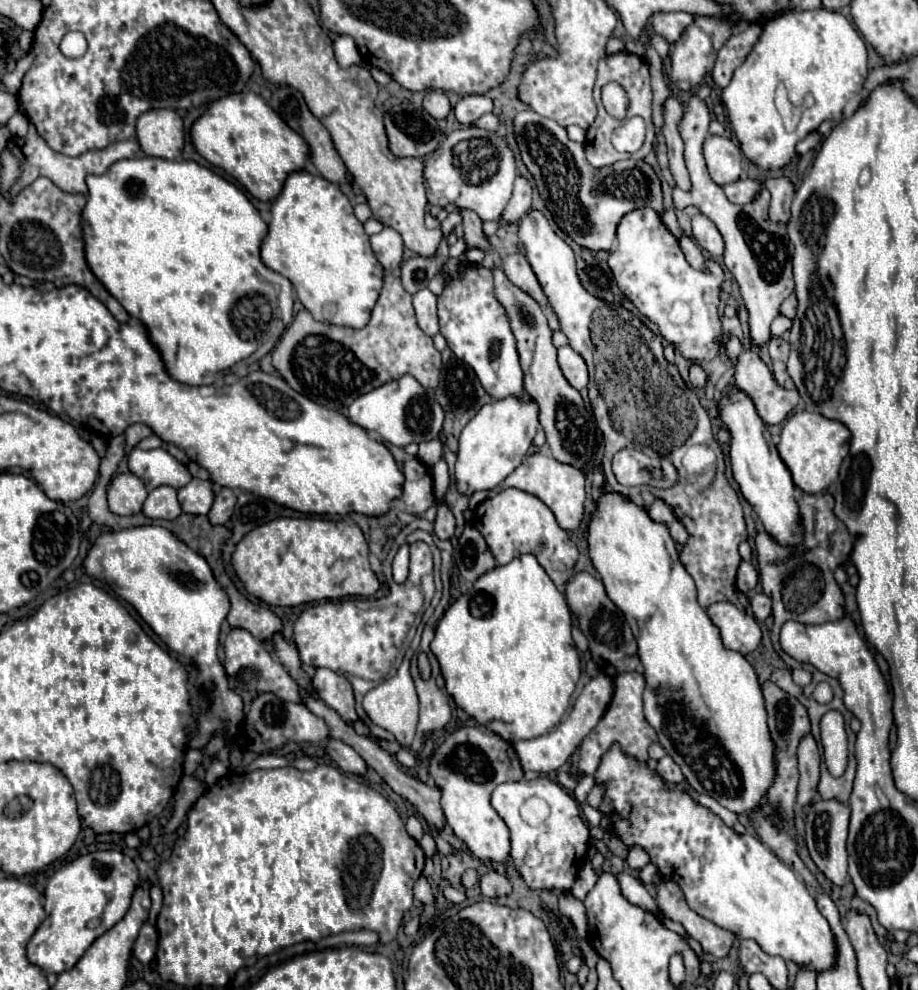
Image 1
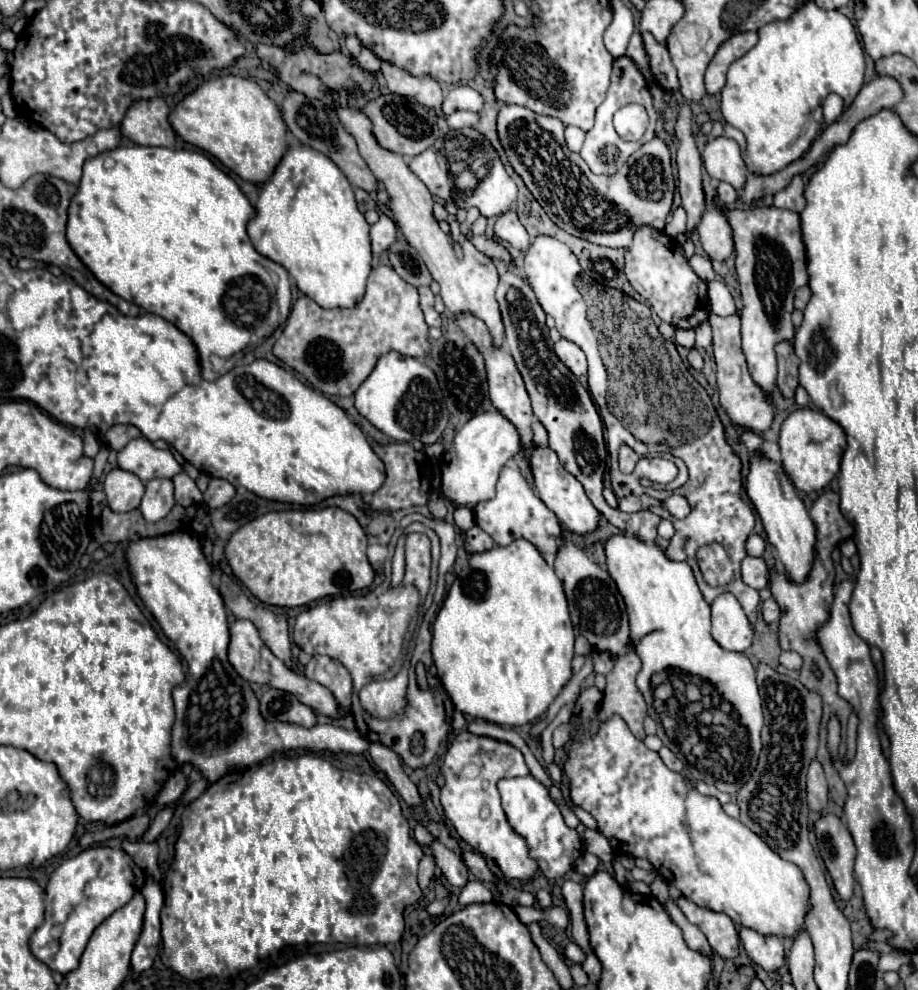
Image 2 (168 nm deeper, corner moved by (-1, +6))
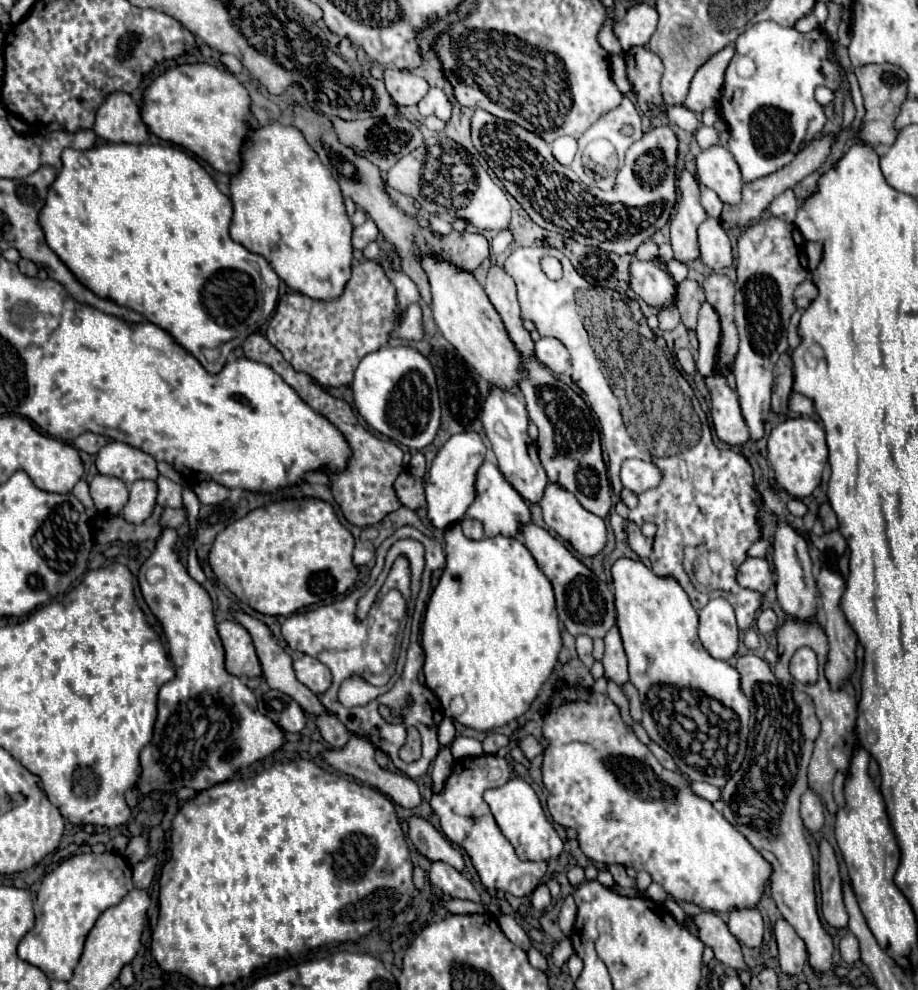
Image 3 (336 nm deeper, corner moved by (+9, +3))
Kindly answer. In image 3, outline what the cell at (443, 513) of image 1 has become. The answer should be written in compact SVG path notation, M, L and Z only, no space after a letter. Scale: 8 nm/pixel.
M402 471L394 483L394 491L400 499L400 503L408 509L420 509L426 507L424 499L424 483L422 479L412 477L408 471Z

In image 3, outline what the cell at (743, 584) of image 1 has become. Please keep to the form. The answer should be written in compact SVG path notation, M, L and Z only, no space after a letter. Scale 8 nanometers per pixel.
M748 557L738 567L738 583L752 591L768 591L770 587L774 587L774 573L770 569L770 563L766 559Z

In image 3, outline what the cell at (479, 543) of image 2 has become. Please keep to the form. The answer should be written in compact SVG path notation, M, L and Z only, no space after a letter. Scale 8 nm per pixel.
M462 519L460 521L460 527L462 527L462 531L464 531L464 535L468 537L468 539L482 539L484 537L484 529L482 529L482 523L480 521L476 521L476 519Z

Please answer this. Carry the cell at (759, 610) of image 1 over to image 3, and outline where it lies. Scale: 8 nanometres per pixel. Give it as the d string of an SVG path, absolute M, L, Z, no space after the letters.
M762 609L760 615L758 615L758 631L762 635L768 635L768 633L774 633L776 627L778 627L776 613L772 609Z

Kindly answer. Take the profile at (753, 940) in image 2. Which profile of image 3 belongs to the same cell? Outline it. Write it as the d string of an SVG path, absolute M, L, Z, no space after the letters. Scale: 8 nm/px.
M750 907L732 909L728 919L728 929L740 943L748 947L758 947L762 943L764 923L758 909L750 909Z

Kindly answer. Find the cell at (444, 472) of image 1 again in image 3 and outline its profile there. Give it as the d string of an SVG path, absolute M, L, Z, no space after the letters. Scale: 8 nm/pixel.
M460 525L446 529L446 567L430 595L422 623L422 647L426 653L426 685L436 693L448 713L450 699L462 697L466 711L454 719L476 731L488 731L516 721L528 711L542 685L554 671L562 649L554 591L546 575L536 565L532 553L518 537L484 537L472 541L464 537Z

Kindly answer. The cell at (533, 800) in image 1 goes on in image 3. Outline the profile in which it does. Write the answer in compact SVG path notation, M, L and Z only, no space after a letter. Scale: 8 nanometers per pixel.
M510 779L498 789L488 789L484 793L484 801L488 803L502 835L514 845L520 859L550 861L552 857L558 857L562 853L562 839L554 831L552 823L546 819L538 795L524 779Z

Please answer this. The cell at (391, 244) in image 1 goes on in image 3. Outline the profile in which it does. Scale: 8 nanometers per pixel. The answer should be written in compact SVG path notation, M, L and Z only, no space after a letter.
M366 219L364 225L360 227L354 227L354 233L352 233L352 245L354 249L362 249L364 245L368 245L370 241L376 241L378 237L378 227L372 219Z

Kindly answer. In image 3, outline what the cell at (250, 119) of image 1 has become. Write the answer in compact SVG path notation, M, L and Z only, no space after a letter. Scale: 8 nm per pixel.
M186 63L166 69L146 87L140 115L154 135L192 151L216 171L230 175L240 169L240 149L248 135L248 109L250 97L230 71L208 63Z

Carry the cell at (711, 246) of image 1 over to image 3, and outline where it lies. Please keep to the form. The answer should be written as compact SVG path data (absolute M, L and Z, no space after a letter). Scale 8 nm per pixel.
M706 219L698 227L698 241L700 241L700 259L712 271L722 271L732 265L732 245L724 229L720 227L718 219Z

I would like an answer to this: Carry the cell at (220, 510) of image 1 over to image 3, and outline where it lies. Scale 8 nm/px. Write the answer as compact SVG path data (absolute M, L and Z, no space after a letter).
M202 481L202 483L198 483L194 487L194 493L198 495L200 503L204 503L204 505L212 503L214 505L214 503L226 501L228 495L230 495L230 489L220 485L220 483L216 483L216 481Z

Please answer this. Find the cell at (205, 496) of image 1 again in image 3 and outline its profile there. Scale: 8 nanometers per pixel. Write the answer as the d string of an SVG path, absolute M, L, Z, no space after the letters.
M160 475L156 479L158 483L158 499L156 503L162 507L172 507L172 509L180 509L182 507L182 487L174 481L170 481L168 477Z

